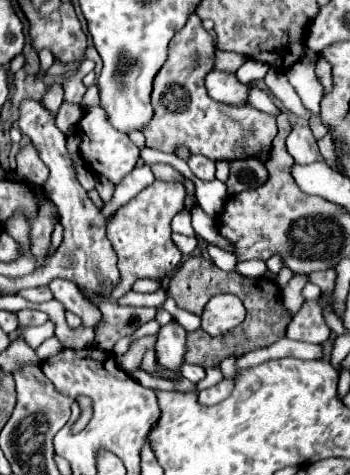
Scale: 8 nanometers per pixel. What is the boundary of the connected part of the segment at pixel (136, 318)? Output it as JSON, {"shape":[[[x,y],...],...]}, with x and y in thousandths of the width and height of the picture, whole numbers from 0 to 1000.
{"shape":[[[266,623],[271,640],[283,640],[283,653],[294,661],[294,674],[271,691],[271,716],[266,728],[317,741],[329,720],[363,703],[380,703],[403,682],[443,669],[443,648],[391,648],[391,644],[346,644],[334,636],[311,636],[294,627]]]}

